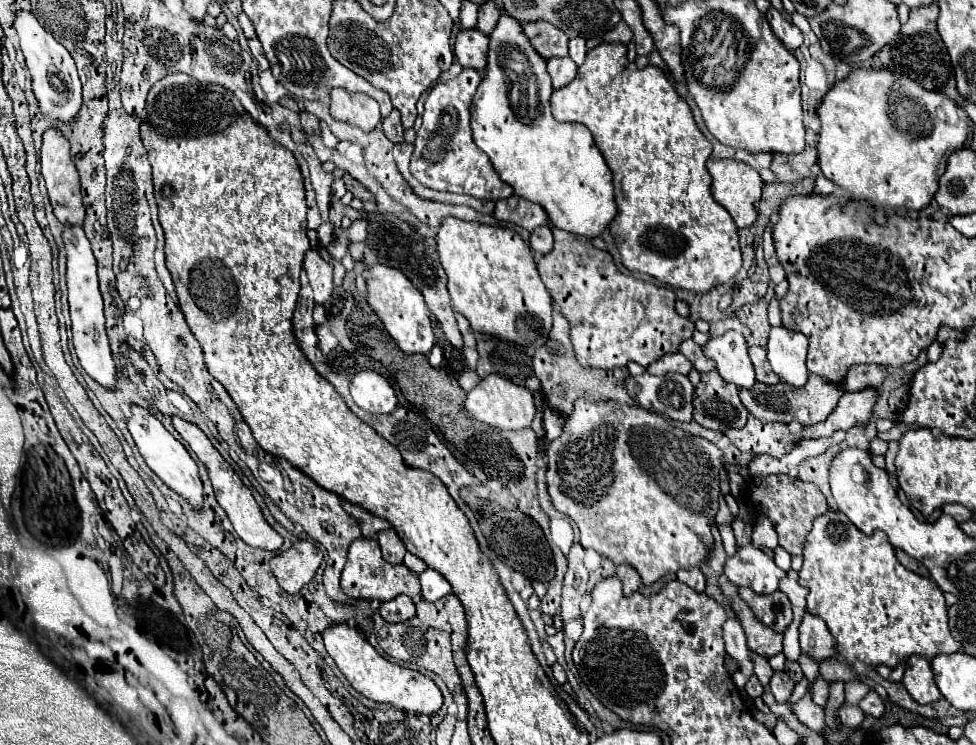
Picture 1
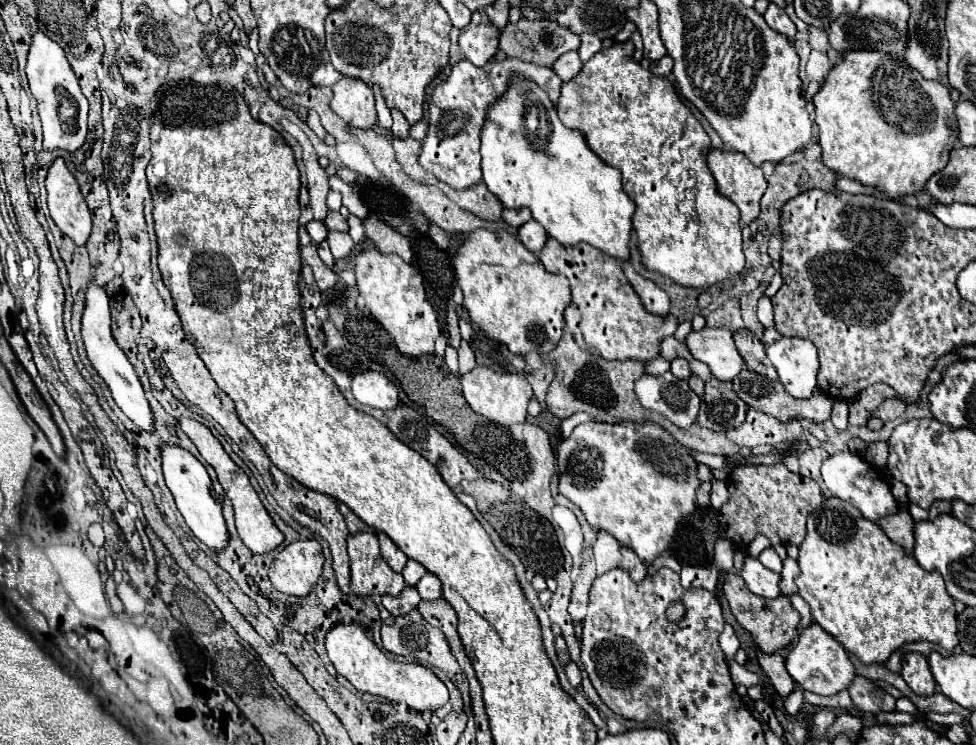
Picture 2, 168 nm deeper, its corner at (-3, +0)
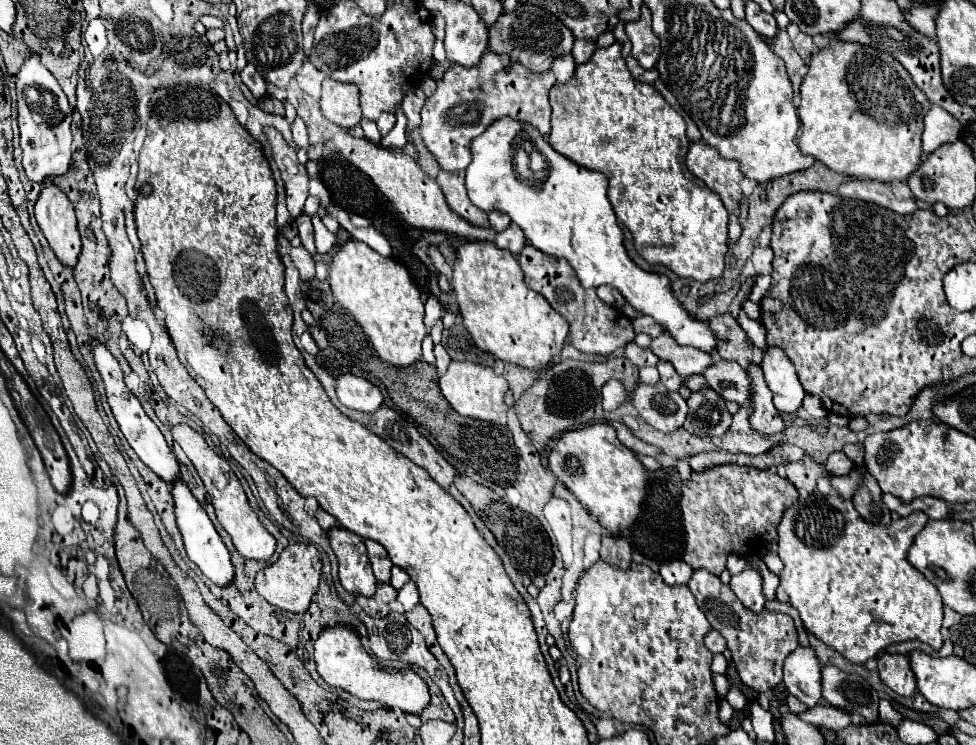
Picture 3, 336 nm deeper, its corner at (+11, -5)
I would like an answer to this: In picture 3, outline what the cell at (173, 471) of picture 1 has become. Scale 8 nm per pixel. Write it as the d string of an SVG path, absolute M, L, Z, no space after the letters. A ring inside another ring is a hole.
M181 480L177 484L173 484L171 488L173 500L175 500L175 516L177 516L177 526L183 534L183 542L185 542L185 550L187 556L193 564L197 564L197 568L203 572L203 576L207 576L213 584L217 584L219 588L225 588L233 582L235 578L235 570L233 570L233 562L231 562L231 554L225 546L225 542L221 540L221 536L217 534L213 522L209 520L209 516L205 514L203 506L193 498L193 494L189 492L187 484Z

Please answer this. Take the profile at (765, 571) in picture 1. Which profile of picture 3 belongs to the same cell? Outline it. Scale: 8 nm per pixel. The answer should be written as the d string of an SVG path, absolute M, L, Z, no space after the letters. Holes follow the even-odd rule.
M745 568L741 574L735 574L729 582L735 596L753 612L765 610L765 596L761 588L761 576L753 568Z

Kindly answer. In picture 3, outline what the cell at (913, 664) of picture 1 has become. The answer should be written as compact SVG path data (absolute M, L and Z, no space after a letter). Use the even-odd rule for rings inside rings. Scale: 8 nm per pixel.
M883 652L877 656L879 678L899 696L913 696L917 692L917 682L905 654Z

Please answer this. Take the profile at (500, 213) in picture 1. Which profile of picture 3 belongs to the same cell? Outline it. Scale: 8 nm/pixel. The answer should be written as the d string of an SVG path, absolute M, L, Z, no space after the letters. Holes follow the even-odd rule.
M493 210L493 212L489 212L489 222L491 222L491 226L497 230L497 232L501 232L501 230L505 230L507 226L509 226L509 216L505 214L505 212L499 212L499 210Z

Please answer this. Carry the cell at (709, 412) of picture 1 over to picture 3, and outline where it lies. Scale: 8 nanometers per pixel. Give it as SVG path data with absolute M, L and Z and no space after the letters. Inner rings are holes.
M711 388L691 392L685 430L695 436L723 436L731 426L731 414L725 400Z

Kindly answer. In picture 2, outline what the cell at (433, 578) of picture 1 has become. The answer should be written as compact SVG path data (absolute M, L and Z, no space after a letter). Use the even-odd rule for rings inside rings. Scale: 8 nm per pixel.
M427 573L415 587L417 587L423 601L435 601L435 599L441 599L441 595L443 595L441 593L441 581L433 573Z

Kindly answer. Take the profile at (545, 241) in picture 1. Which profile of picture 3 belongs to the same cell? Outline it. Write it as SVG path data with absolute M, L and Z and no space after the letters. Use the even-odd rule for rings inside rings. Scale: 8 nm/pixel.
M511 222L507 230L497 232L495 244L497 244L497 248L507 248L511 254L517 256L521 252L521 248L525 246L525 234L521 232L521 228L517 228L517 224Z

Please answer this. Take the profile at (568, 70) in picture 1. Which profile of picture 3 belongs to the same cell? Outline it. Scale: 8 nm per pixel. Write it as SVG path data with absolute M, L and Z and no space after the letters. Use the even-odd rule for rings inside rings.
M573 54L559 56L557 60L553 60L553 66L551 66L551 70L553 70L553 74L557 76L559 82L567 82L573 76L575 68L577 68L577 64L573 60Z

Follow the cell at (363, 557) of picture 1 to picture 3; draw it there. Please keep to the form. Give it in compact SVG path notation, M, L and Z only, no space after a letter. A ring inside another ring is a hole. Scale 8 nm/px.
M341 526L331 528L327 532L327 538L339 560L339 578L343 588L355 596L371 596L377 588L377 580L371 572L363 538Z

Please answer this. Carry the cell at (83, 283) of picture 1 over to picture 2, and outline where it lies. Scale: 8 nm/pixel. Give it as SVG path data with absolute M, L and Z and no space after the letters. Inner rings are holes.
M89 283L87 291L85 291L85 309L83 309L83 315L81 315L81 337L83 337L83 345L85 345L85 353L87 353L89 363L93 365L93 369L97 371L97 375L109 387L109 391L111 391L115 403L119 405L119 409L131 421L135 421L135 425L139 425L145 431L151 431L153 415L151 415L149 403L145 399L143 387L139 383L139 377L137 377L133 365L129 363L127 355L119 349L119 345L115 343L115 339L111 335L109 301L107 301L107 295L105 295L103 287L99 289L99 285L95 285L95 283Z

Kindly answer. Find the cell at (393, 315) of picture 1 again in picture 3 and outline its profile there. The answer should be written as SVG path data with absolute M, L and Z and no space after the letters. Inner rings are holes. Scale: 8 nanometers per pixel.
M347 240L341 250L333 254L333 260L329 264L329 286L333 296L339 300L339 304L353 314L353 318L361 324L363 332L369 336L375 352L381 360L395 364L395 366L409 366L421 358L421 340L427 336L425 328L425 310L421 302L419 288L411 280L407 268L392 257L381 256L375 250L371 250L367 244L357 240Z

